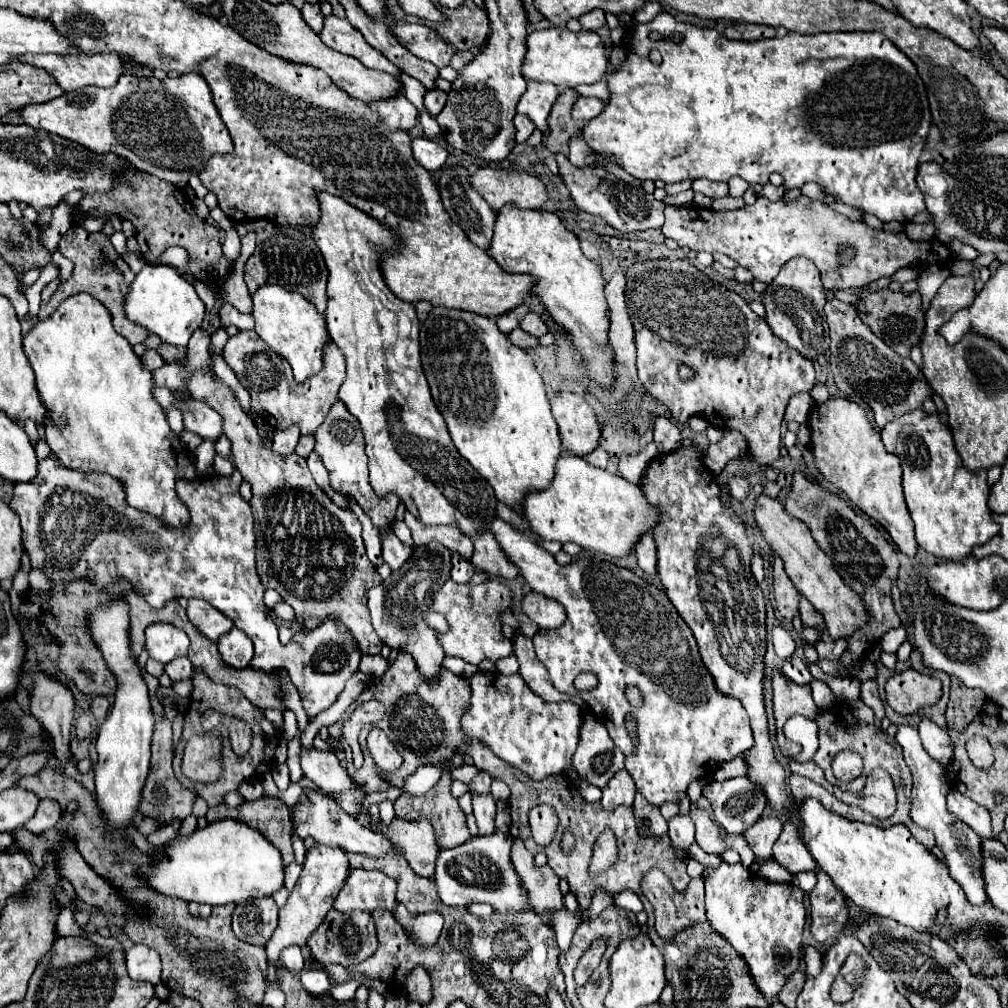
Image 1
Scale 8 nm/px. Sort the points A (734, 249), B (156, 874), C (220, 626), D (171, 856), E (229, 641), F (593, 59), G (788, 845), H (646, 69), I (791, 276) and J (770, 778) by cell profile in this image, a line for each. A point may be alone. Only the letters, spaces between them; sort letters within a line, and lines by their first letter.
A
B D
C
E
F
G
H
I
J

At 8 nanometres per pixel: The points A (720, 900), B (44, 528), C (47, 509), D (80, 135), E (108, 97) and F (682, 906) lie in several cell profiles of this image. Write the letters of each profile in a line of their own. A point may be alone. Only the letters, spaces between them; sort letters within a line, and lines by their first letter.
A
B C
D E
F

